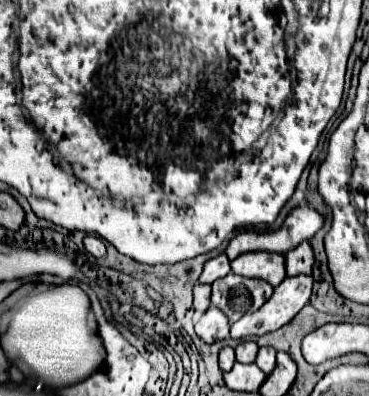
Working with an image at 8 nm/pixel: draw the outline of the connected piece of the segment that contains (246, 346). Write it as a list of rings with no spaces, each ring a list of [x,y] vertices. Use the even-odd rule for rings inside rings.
[[[241,341],[235,347],[235,355],[239,363],[255,363],[255,355],[259,351],[259,345],[255,341]]]

